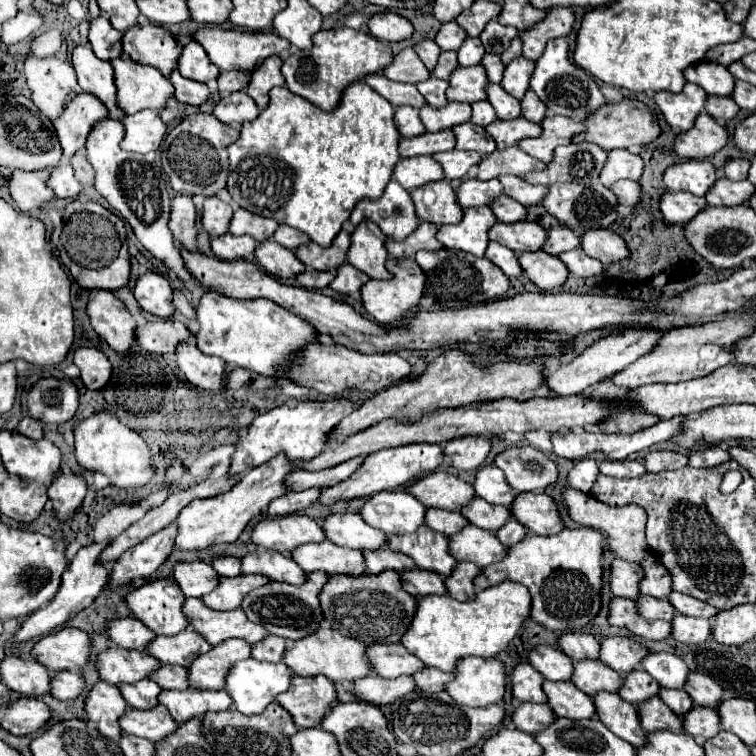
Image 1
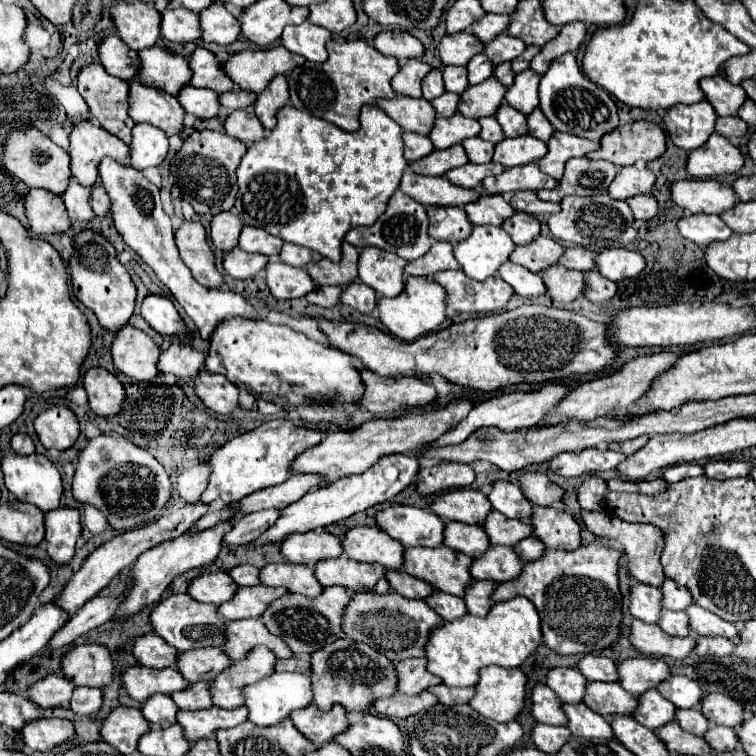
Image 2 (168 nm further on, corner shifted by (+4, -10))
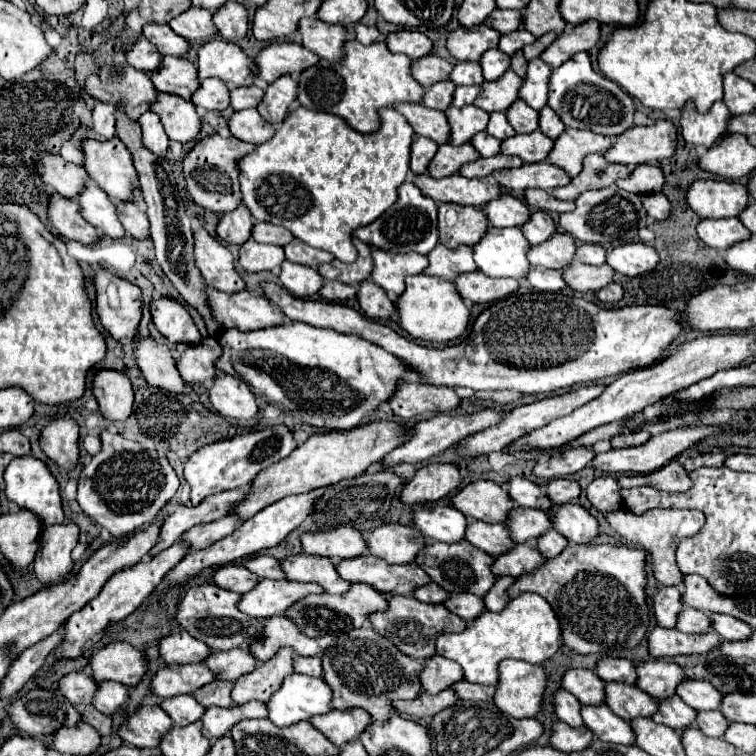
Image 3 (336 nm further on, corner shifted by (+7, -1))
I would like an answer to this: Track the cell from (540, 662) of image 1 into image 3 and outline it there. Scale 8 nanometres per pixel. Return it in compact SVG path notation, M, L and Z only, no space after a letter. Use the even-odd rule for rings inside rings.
M568 670L564 674L562 686L574 694L582 704L602 706L604 704L604 686L606 682L598 678L594 670Z

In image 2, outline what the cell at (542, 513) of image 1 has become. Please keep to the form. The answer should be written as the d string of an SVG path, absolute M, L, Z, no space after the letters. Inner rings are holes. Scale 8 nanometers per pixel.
M533 507L533 513L531 513L531 519L529 523L533 525L533 535L537 539L541 539L541 543L545 547L551 547L551 549L577 549L581 545L581 537L579 537L579 523L565 511L561 509L555 509L555 507Z

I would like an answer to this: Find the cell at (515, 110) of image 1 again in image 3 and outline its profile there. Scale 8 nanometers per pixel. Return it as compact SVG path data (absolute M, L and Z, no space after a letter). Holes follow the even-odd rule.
M524 100L514 102L514 106L510 106L506 116L508 122L514 126L516 134L530 134L538 130L538 112L530 108Z

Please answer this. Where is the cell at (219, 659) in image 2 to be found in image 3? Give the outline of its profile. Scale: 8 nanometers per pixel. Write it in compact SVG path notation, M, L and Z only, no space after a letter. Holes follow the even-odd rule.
M218 650L214 652L214 658L208 658L204 662L206 666L210 666L210 670L214 670L218 674L220 680L238 680L240 676L252 672L258 666L258 660L252 656L252 652L246 650Z

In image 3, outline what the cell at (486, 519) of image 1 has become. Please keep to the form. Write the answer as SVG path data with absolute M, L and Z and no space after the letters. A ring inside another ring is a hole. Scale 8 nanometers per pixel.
M514 508L514 514L510 514L510 522L506 522L510 532L514 534L516 542L528 542L540 538L550 526L550 514L544 510L534 508Z

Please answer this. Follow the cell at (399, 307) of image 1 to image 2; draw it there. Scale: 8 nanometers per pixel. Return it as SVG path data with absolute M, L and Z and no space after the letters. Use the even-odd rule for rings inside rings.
M409 277L405 281L405 289L393 297L379 297L377 299L377 311L381 325L395 335L401 341L413 341L421 335L427 335L429 331L439 329L439 325L445 321L445 291L441 285L427 277Z

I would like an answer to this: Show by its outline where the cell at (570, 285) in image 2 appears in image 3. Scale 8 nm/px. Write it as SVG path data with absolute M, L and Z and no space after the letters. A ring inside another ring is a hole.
M574 262L574 266L570 266L570 270L564 270L564 278L572 290L598 292L612 282L614 270L608 264L588 266L588 264Z

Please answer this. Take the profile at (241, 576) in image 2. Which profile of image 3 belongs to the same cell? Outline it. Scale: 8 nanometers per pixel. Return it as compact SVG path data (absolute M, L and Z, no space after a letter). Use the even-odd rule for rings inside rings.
M256 556L248 562L244 562L244 566L248 570L252 570L254 574L258 574L260 578L274 578L274 580L286 580L286 574L282 570L280 560L276 560L274 556Z

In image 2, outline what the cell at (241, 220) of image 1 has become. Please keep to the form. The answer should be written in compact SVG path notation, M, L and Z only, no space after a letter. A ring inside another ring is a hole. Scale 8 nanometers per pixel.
M245 225L239 235L239 249L249 253L261 253L261 255L267 255L269 259L277 259L281 245L283 245L283 239L273 237L265 229L251 227L251 225Z

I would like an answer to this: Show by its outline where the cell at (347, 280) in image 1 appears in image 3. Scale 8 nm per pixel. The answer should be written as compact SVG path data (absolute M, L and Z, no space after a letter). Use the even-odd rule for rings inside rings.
M366 280L360 284L358 302L360 302L360 308L366 312L366 316L370 316L370 318L386 320L396 314L394 300L390 300L388 294L372 280Z

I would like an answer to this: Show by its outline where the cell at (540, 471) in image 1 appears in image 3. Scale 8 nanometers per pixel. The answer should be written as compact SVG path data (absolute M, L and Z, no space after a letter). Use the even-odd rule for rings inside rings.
M558 478L548 482L548 494L554 504L570 504L576 502L576 498L580 496L580 486L574 480Z

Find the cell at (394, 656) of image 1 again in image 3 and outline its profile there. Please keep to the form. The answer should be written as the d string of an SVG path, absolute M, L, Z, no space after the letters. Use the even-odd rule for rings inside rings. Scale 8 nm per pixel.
M434 656L424 662L426 662L426 670L422 670L422 686L424 692L428 694L438 694L450 688L452 684L464 680L462 668L444 656Z

